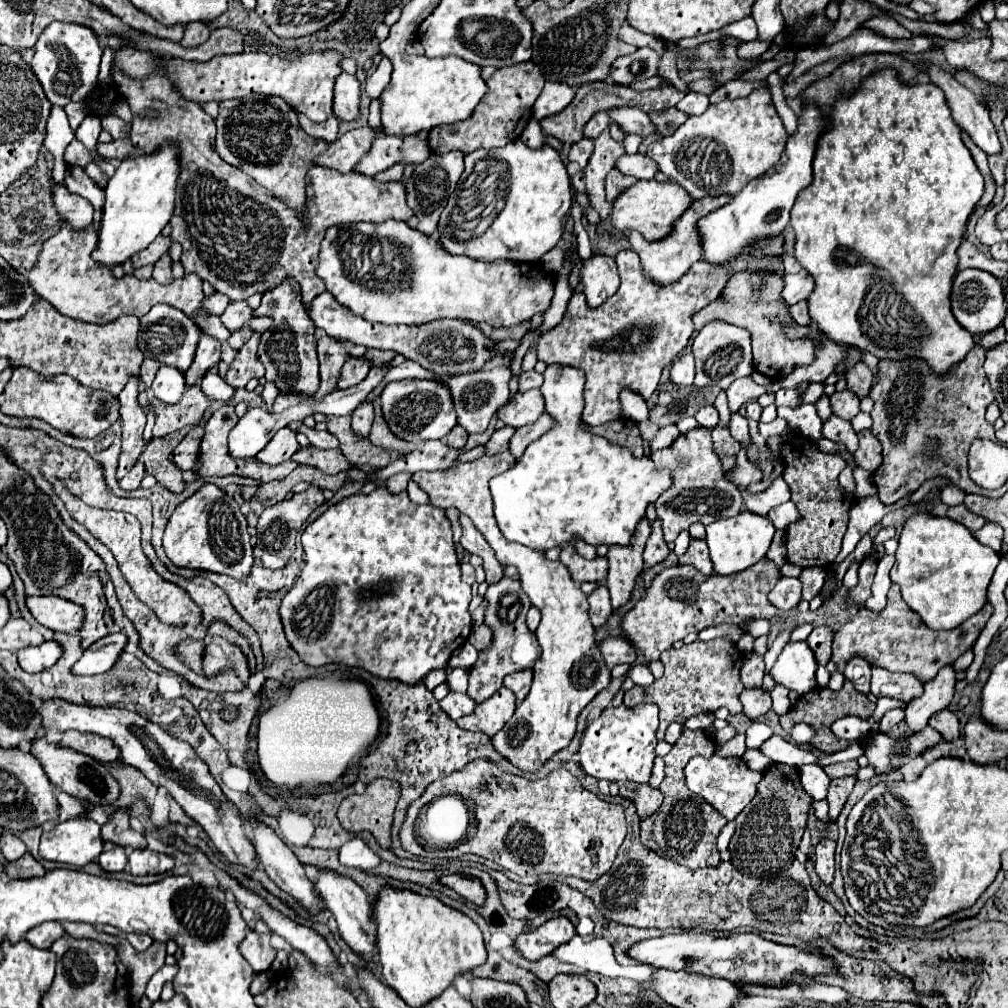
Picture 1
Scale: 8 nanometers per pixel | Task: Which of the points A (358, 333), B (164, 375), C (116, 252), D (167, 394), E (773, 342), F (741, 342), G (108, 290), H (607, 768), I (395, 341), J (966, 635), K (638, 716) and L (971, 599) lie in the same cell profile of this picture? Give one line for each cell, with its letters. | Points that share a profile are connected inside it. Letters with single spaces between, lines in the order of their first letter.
A I
B D
C
E
F
G
H K
J
L

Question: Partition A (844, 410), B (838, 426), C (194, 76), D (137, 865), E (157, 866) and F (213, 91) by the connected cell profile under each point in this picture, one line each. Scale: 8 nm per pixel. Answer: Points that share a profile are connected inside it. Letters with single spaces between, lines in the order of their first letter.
A
B
C F
D E

